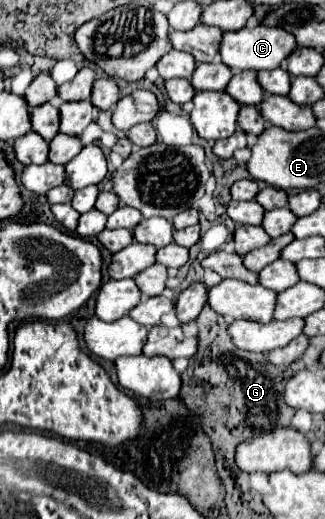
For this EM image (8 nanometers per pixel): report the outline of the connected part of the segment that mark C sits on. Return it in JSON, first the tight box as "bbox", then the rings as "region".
{"bbox":[220,25,296,71],"region":[[[256,25],[256,27],[244,27],[240,31],[228,31],[222,35],[220,41],[220,57],[222,63],[234,71],[246,71],[246,69],[276,69],[280,67],[280,63],[292,53],[296,41],[290,33],[286,33],[284,29],[278,27],[264,27],[264,25]]]}

